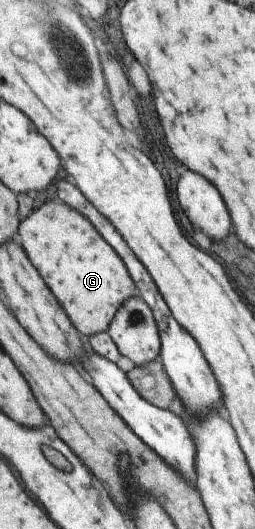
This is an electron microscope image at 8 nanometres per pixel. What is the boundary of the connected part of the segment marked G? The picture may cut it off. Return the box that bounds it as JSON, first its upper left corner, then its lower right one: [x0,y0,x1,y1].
[19,199,139,339]

